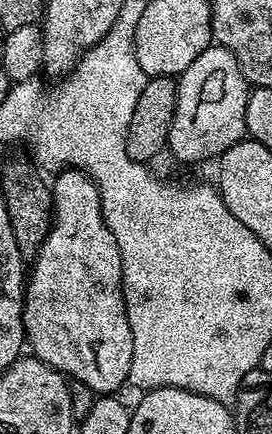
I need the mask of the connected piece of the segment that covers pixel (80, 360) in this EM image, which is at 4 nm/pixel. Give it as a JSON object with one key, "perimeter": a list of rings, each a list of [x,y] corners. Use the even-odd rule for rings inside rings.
{"perimeter":[[[65,168],[56,175],[53,182],[53,227],[49,230],[49,235],[44,235],[43,241],[37,247],[37,253],[32,259],[32,272],[28,275],[24,287],[24,310],[22,312],[22,324],[25,326],[25,336],[27,339],[28,349],[32,357],[37,358],[40,362],[46,362],[48,366],[53,366],[60,370],[62,374],[68,376],[74,382],[87,384],[94,395],[109,396],[122,385],[123,387],[129,381],[129,369],[131,368],[131,324],[127,320],[125,311],[125,297],[121,291],[121,246],[115,240],[111,228],[107,228],[105,218],[101,214],[101,193],[97,190],[97,184],[89,179],[88,174],[83,170],[76,168]]]}

